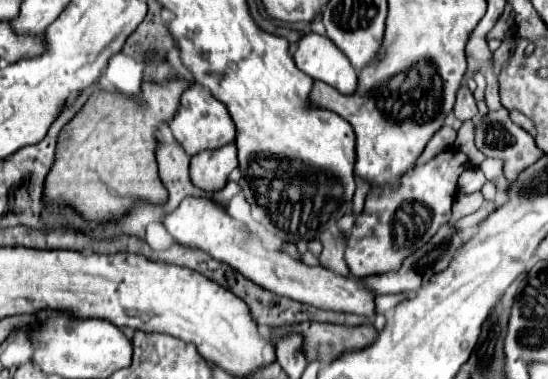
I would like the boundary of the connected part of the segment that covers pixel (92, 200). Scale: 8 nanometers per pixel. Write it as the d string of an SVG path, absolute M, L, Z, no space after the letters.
M179 77L177 81L169 81L167 85L155 85L155 83L143 83L139 101L129 99L125 93L119 91L95 91L85 107L75 115L75 119L63 129L61 143L57 149L57 163L51 167L47 181L45 181L45 197L47 199L59 199L75 209L79 209L83 215L87 215L91 221L109 221L117 215L127 213L127 209L133 205L135 197L145 197L153 203L161 203L167 199L167 191L157 175L157 161L155 161L155 137L153 129L157 129L159 123L169 121L179 105L179 97L185 91L185 79Z

